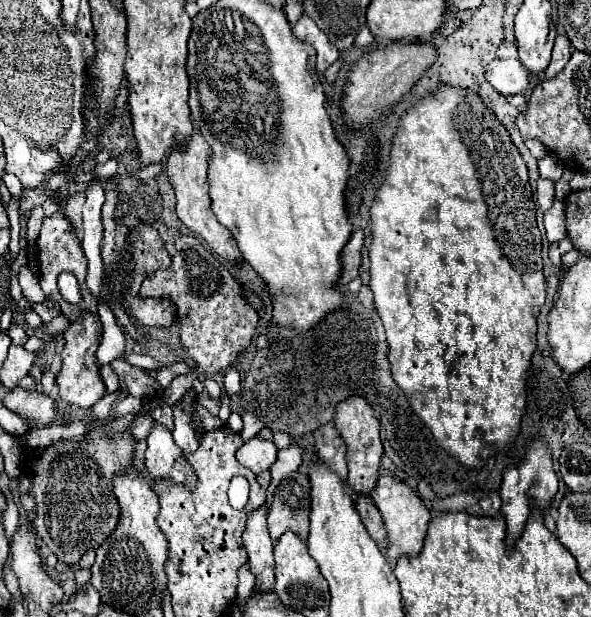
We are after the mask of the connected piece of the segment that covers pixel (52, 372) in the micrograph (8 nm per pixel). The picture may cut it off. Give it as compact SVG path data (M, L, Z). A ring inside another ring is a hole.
M52 364L50 366L50 370L46 372L45 374L43 374L41 378L41 386L42 386L43 392L45 392L54 400L59 399L59 395L53 395L53 393L56 392L55 390L53 390L53 384L56 384L55 380L59 370L60 370L60 366L53 366Z

